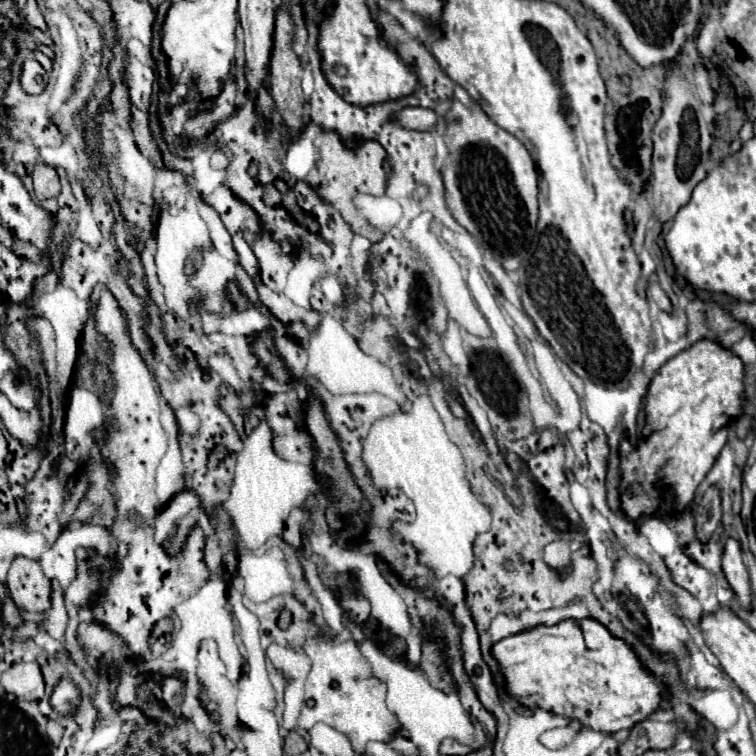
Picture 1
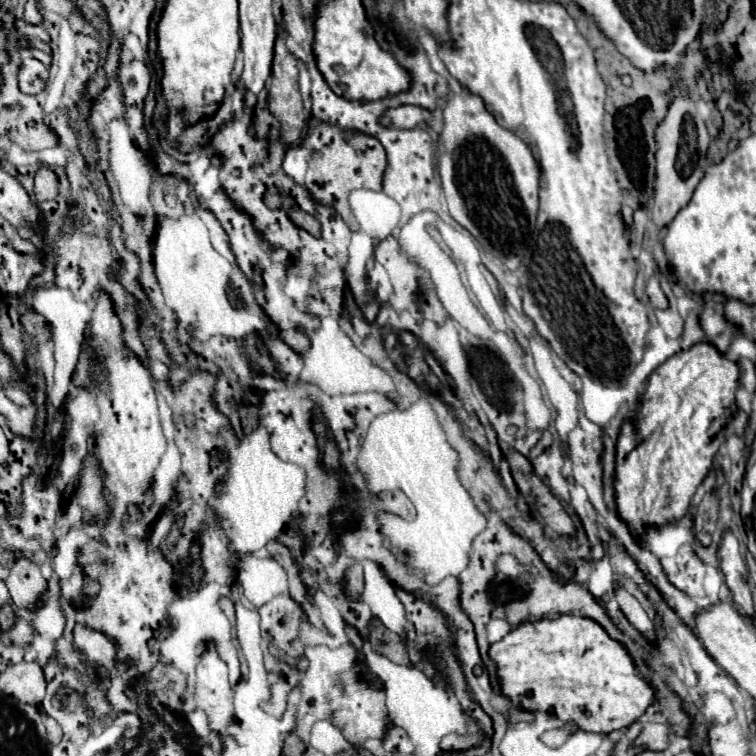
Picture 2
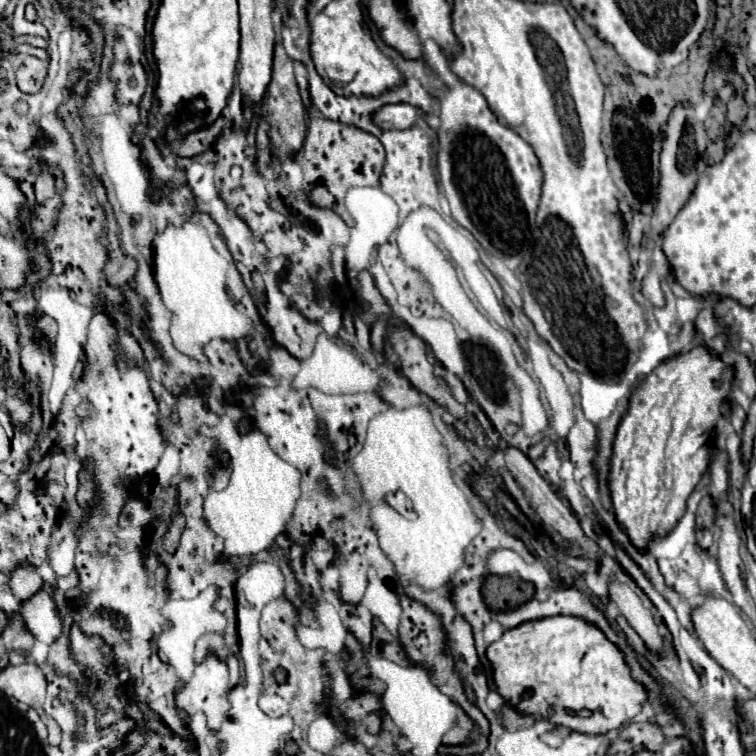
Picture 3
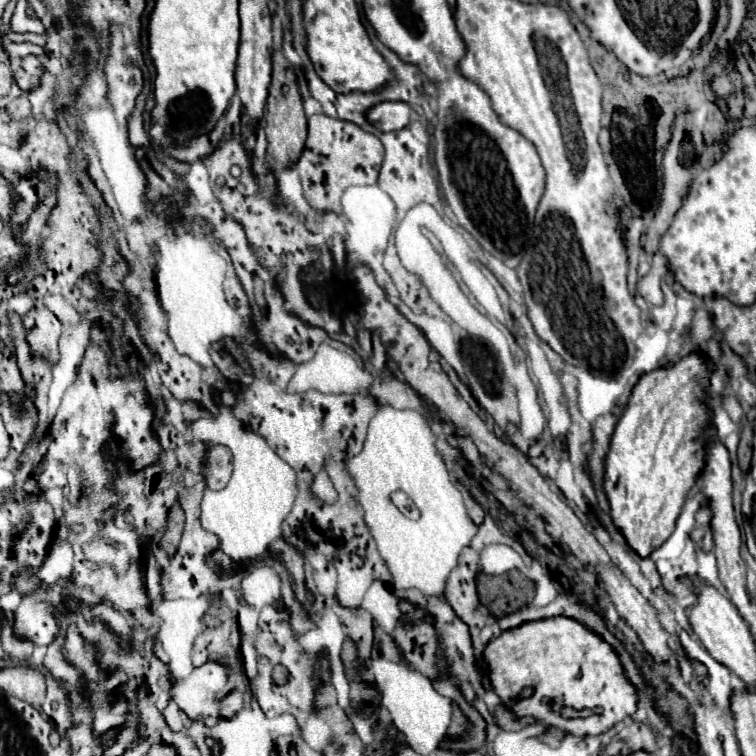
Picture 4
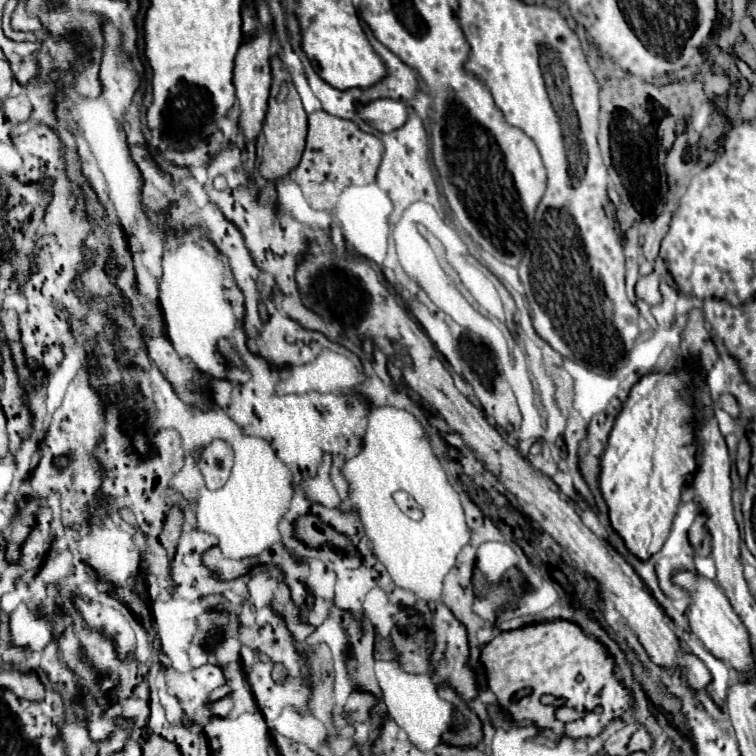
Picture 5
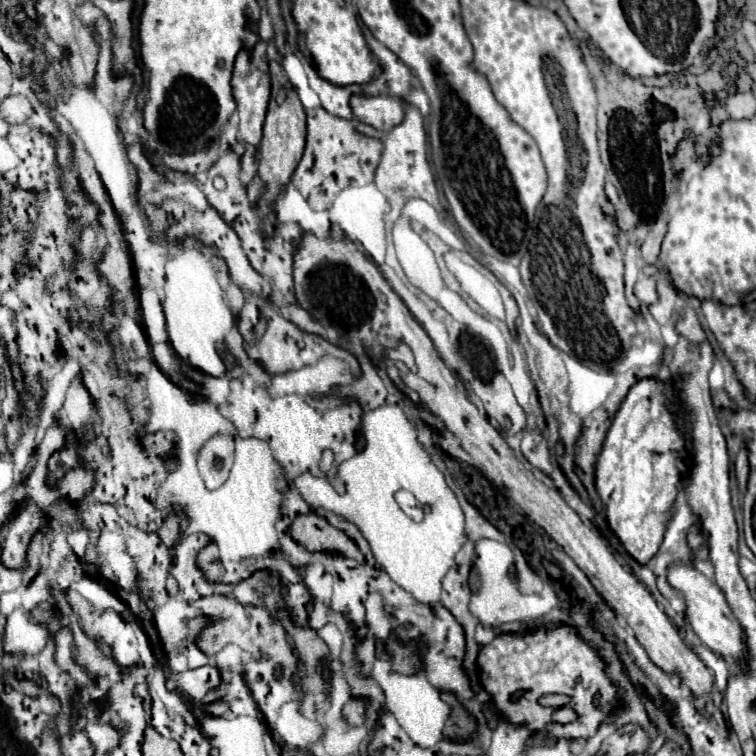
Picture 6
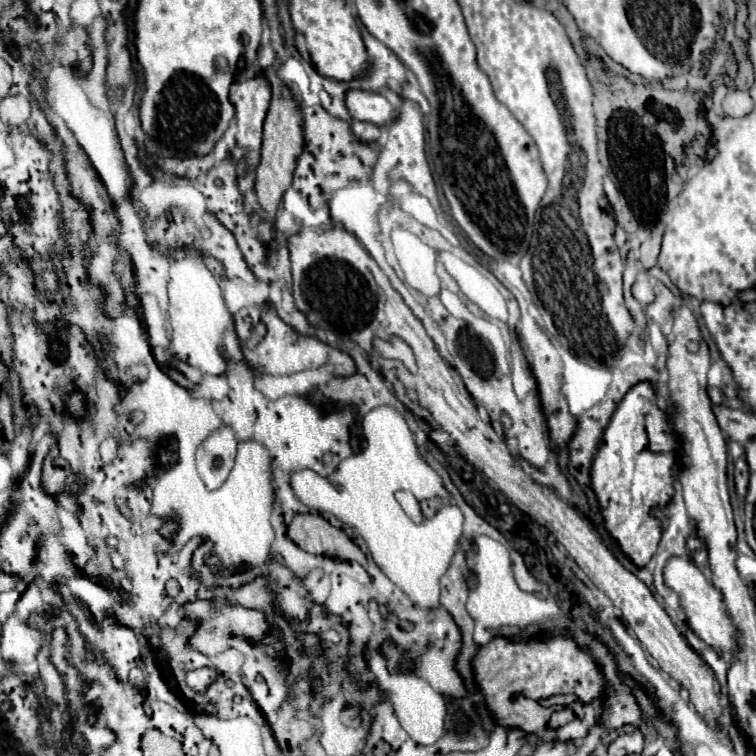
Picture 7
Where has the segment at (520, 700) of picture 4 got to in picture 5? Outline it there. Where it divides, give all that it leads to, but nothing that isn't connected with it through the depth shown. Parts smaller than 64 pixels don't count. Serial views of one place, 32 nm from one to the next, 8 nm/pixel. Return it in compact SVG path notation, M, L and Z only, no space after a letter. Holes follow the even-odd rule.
M554 620L554 622L542 622L542 624L532 624L520 630L510 630L510 632L500 632L490 644L486 644L480 652L480 662L486 670L486 684L488 688L496 694L498 704L502 710L512 718L512 722L522 722L530 720L536 728L540 730L552 730L558 736L570 736L570 738L590 738L598 736L600 730L612 722L622 718L626 712L632 710L632 696L628 688L622 686L620 680L614 678L614 660L606 652L606 648L586 636L580 626L568 622L568 620ZM544 694L554 694L554 696L564 696L568 700L568 706L578 710L582 718L574 722L560 722L554 718L554 706L544 706L540 704L540 698Z

